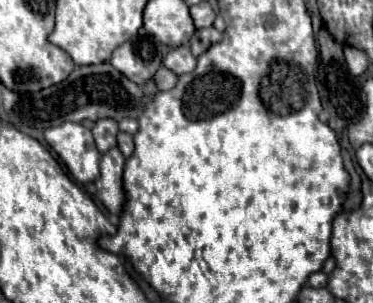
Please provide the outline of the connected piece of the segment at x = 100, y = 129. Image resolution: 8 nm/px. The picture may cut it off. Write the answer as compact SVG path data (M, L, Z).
M102 118L94 124L92 128L92 134L94 134L94 140L96 140L96 146L100 152L106 152L110 150L112 146L116 146L116 134L118 134L118 122L116 120L110 120L110 118Z

